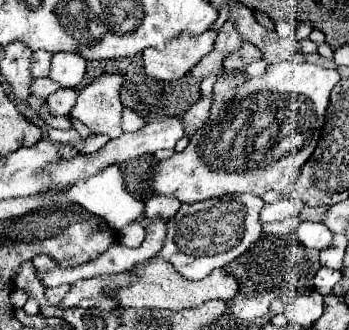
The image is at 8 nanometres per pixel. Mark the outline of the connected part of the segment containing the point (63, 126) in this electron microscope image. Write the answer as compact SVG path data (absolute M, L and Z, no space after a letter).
M44 104L44 108L42 108L42 116L44 116L46 124L50 124L52 128L60 128L60 130L72 130L72 128L74 128L72 122L70 122L70 118L54 118L54 116L50 116L46 104Z

